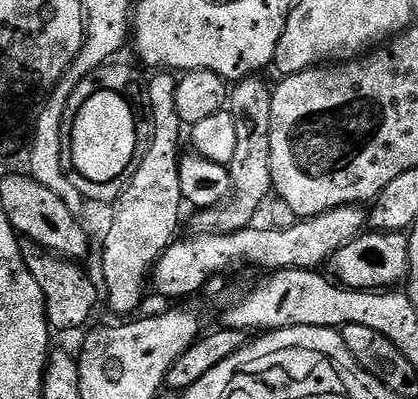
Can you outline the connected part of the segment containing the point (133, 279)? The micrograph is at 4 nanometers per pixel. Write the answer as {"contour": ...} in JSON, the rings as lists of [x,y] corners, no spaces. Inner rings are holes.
{"contour":[[[154,73],[149,76],[150,144],[147,147],[145,144],[136,166],[129,172],[125,189],[113,203],[113,228],[108,237],[100,242],[106,286],[104,299],[105,302],[106,299],[110,302],[110,307],[116,314],[122,315],[118,317],[130,317],[137,312],[134,310],[141,305],[146,287],[148,291],[154,264],[179,234],[178,218],[182,215],[184,200],[180,193],[178,160],[184,154],[184,125],[180,121],[180,113],[176,113],[177,84],[178,79],[170,73]]]}

